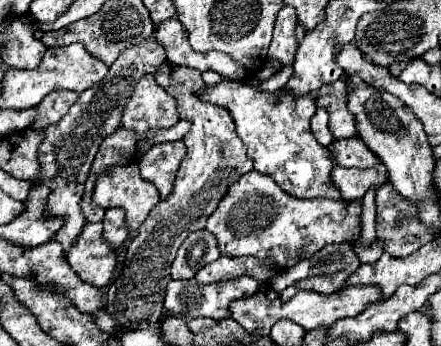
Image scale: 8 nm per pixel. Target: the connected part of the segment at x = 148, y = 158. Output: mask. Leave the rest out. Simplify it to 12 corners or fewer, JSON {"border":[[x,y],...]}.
{"border":[[185,143],[155,145],[139,159],[141,177],[173,191]]}

